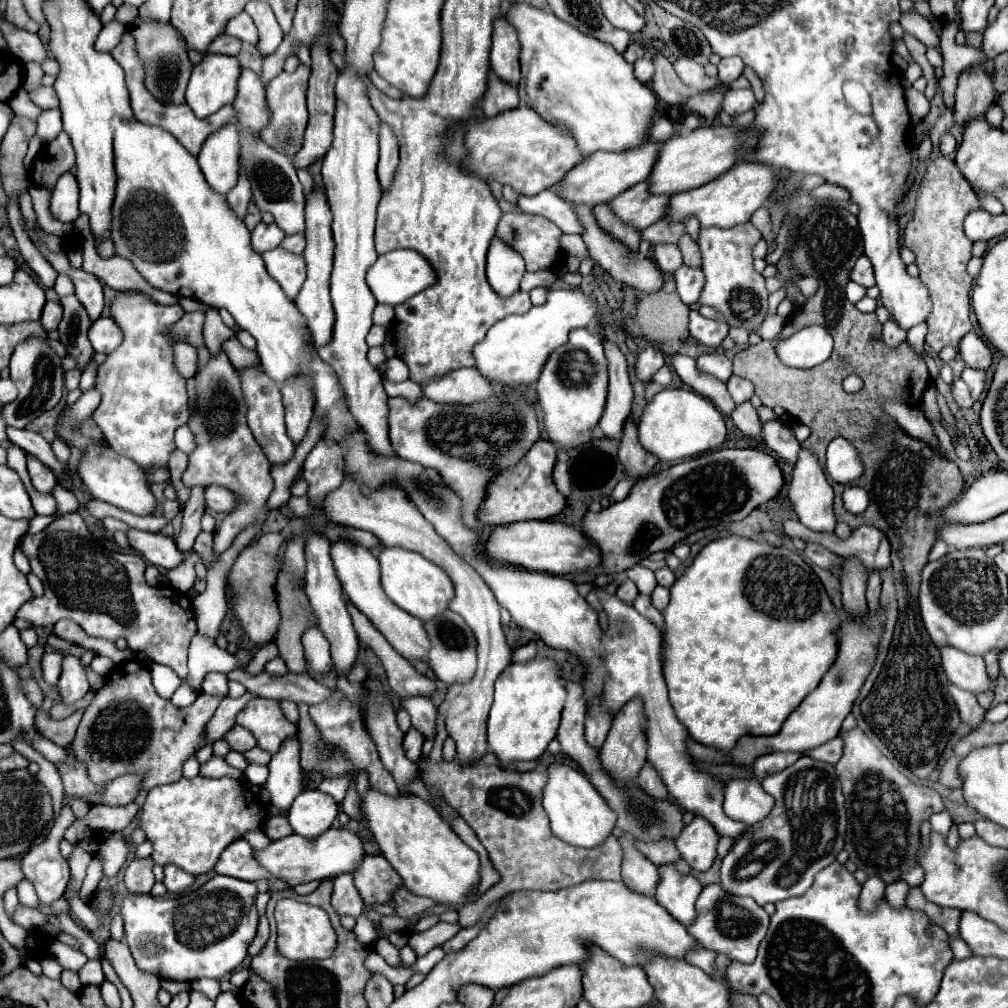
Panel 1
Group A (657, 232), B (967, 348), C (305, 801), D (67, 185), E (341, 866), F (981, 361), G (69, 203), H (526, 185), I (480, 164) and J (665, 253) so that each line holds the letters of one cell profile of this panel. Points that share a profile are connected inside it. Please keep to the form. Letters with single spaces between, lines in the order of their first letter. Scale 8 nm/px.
A
B F
C
D G
E
H I
J

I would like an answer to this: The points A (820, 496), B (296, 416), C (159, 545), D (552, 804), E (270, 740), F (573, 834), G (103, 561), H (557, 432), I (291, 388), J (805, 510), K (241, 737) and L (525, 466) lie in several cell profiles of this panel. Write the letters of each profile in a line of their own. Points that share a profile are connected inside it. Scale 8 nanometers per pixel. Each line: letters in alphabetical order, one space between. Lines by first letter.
A J
B I
C
D F
E
G
H
K
L

